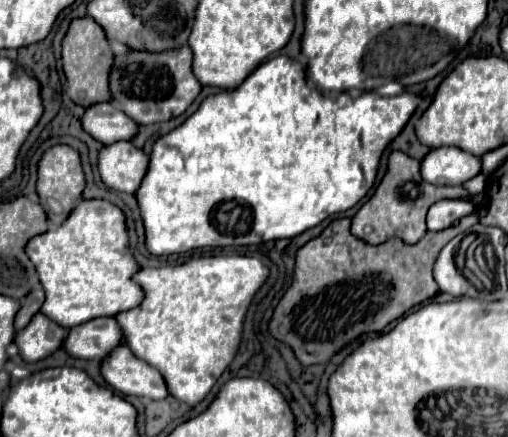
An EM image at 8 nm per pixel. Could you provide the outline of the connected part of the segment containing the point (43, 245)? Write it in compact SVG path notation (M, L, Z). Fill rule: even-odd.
M77 201L75 209L57 229L31 237L25 253L35 265L45 291L41 313L65 329L91 317L113 317L115 313L133 309L143 299L139 287L131 281L137 263L127 249L123 213L109 201Z

